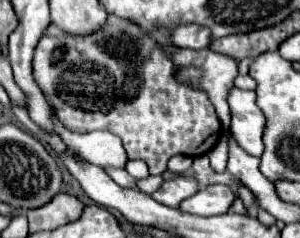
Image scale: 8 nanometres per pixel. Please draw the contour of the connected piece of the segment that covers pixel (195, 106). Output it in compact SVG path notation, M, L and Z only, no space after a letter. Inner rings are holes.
M109 16L107 24L99 28L99 32L91 32L91 36L71 36L61 28L55 28L55 24L49 24L35 48L32 67L35 82L45 86L47 102L69 130L81 134L91 130L109 130L117 134L125 144L127 156L131 156L131 160L145 160L153 176L163 174L167 170L167 160L175 154L207 154L221 136L221 122L209 96L201 88L175 80L175 64L165 54L163 46L143 32L143 28L133 20Z

